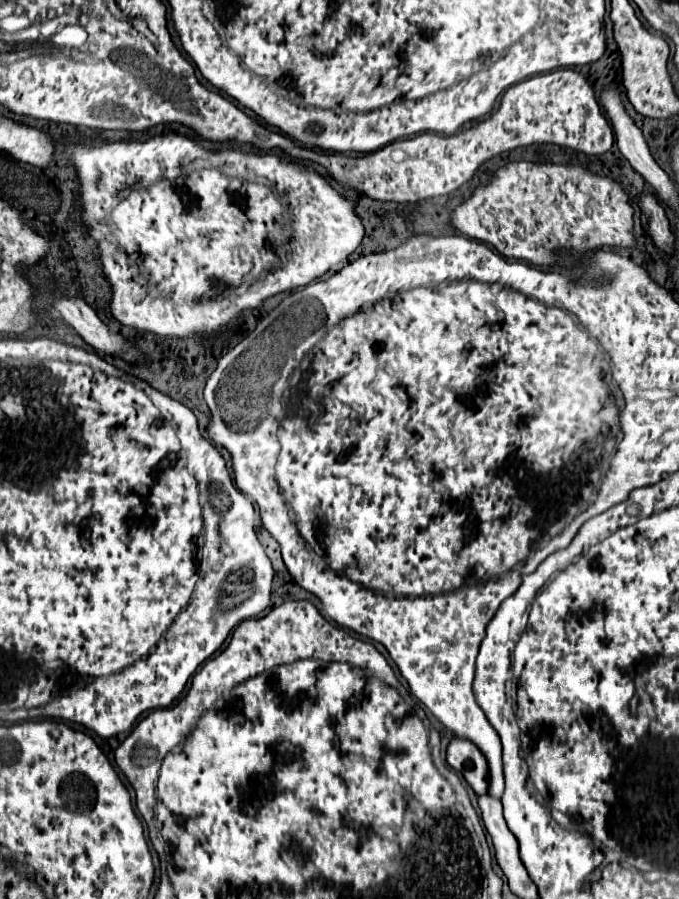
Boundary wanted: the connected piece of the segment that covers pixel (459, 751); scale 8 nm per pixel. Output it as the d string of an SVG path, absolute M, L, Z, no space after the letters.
M455 737L447 747L447 763L455 771L463 773L465 781L473 787L477 795L487 795L489 789L487 759L475 745L471 745L467 739Z

